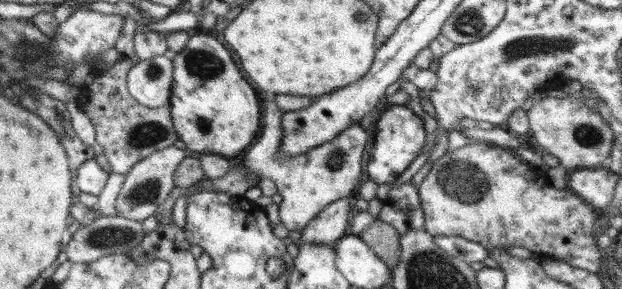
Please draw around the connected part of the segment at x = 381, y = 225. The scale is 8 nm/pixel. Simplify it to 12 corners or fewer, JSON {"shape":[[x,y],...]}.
{"shape":[[378,218],[360,240],[391,269],[401,257],[399,233]]}

